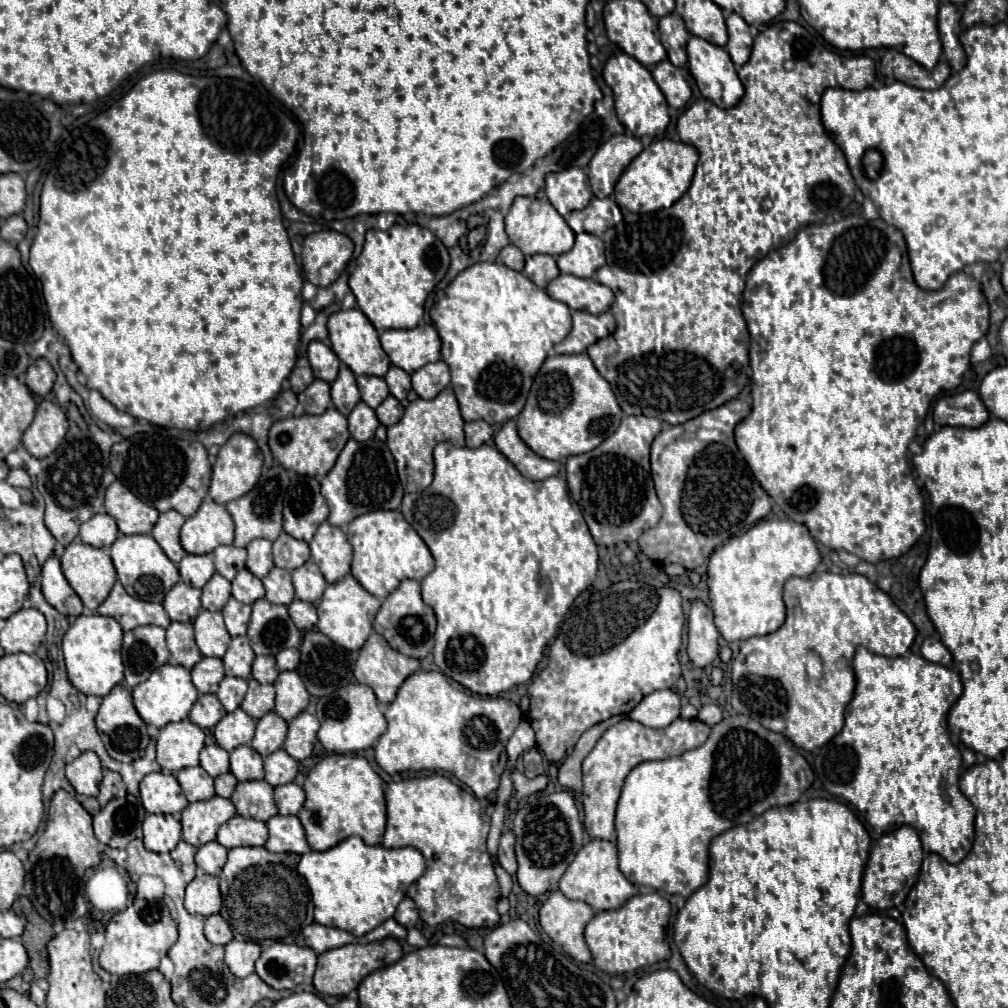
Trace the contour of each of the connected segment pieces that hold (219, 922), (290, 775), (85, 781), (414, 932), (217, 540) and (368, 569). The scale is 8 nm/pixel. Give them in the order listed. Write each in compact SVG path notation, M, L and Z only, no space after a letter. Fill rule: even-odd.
M213 914L213 916L205 918L205 938L211 944L221 944L221 946L225 946L227 942L233 940L233 932L221 914Z
M277 750L263 758L265 780L271 786L281 786L293 782L297 776L297 760L293 760L285 750Z
M83 752L79 758L69 762L65 768L65 774L77 794L85 794L85 796L99 794L101 762L95 752Z
M412 928L408 931L406 941L409 945L415 948L422 948L429 945L428 940L426 940L426 938L417 928Z
M205 500L199 506L197 514L185 520L185 524L181 528L181 546L189 554L211 554L221 544L233 544L233 518L229 516L229 512L223 504Z
M377 510L357 516L347 526L347 538L353 546L351 574L367 592L377 596L379 600L387 598L401 580L421 580L435 566L427 544L399 510Z

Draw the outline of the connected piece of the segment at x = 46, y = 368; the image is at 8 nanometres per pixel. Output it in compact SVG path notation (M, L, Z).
M37 358L29 364L25 374L25 384L33 394L47 396L51 392L53 382L55 382L55 372L45 358Z

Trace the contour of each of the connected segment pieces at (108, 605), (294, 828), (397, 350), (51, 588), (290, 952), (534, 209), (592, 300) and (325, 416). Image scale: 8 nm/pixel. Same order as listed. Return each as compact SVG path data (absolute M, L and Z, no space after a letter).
M115 582L105 602L97 608L97 614L113 616L121 624L123 630L133 630L145 624L157 624L161 628L167 628L171 624L161 604L145 602L145 600L129 596L119 582Z
M273 816L267 820L269 840L265 848L269 852L295 852L305 854L309 852L309 844L305 840L305 830L297 816Z
M419 324L413 330L387 330L381 334L381 346L391 364L413 374L429 362L441 358L441 340L433 324Z
M55 554L49 556L49 560L43 564L41 590L43 590L45 600L61 614L75 618L83 612L83 602L79 600L79 596L73 592L73 588L65 580L61 572L61 562Z
M273 942L265 948L255 964L259 978L275 990L293 990L303 982L305 976L315 972L317 954L311 948L301 948L297 944Z
M519 196L513 202L509 214L505 216L505 232L511 244L515 244L525 256L531 254L559 256L573 248L573 238L575 238L575 232L569 228L569 224L559 216L559 212L549 202L541 202L531 196Z
M559 274L557 280L551 280L547 284L547 294L573 310L587 310L591 314L607 312L615 300L607 286L573 274Z
M329 406L323 414L311 416L303 414L299 418L289 416L279 422L275 422L269 430L269 446L273 452L273 458L287 470L293 470L301 476L325 476L345 442L349 440L349 430L347 430L347 418L335 408Z

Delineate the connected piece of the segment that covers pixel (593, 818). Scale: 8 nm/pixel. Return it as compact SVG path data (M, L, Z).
M623 718L603 732L593 750L583 760L583 810L585 828L593 838L615 840L615 808L627 774L645 760L667 760L681 756L687 750L701 746L709 738L711 728L701 720L673 720L667 728L655 730L639 724L637 720Z

